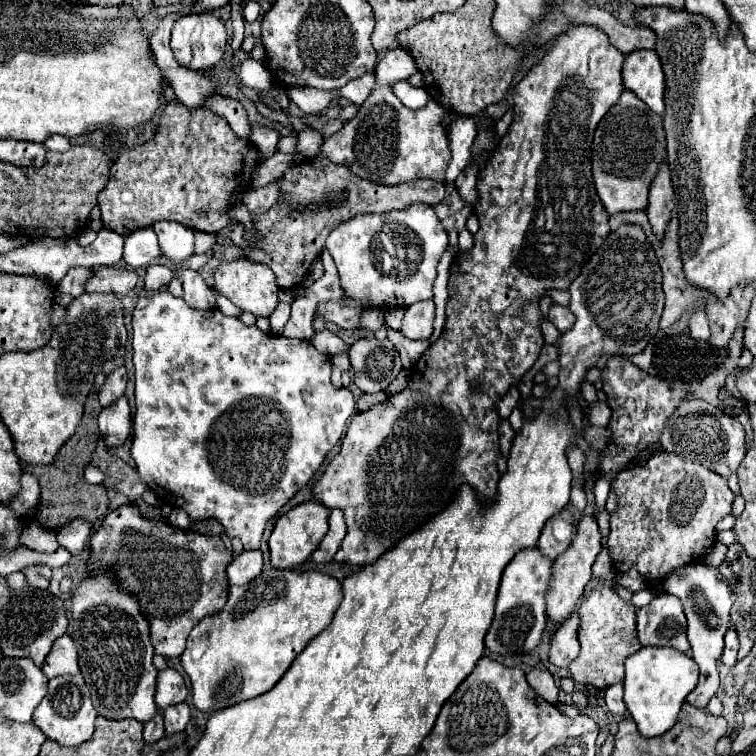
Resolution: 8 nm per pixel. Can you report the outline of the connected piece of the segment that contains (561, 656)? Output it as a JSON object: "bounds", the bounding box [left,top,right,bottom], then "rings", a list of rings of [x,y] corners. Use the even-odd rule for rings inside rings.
{"bounds":[549,604,579,668],"rings":[[[579,604],[575,612],[557,628],[553,640],[551,640],[551,652],[549,658],[555,666],[563,668],[573,662],[573,658],[579,654],[579,640],[577,640],[577,628],[579,628]]]}

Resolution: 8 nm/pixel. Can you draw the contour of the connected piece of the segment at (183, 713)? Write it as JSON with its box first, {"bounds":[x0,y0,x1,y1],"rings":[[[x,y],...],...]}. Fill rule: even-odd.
{"bounds":[163,702,189,734],"rings":[[[185,702],[169,706],[163,712],[165,718],[165,734],[175,734],[175,732],[183,732],[187,722],[189,722],[189,706]]]}

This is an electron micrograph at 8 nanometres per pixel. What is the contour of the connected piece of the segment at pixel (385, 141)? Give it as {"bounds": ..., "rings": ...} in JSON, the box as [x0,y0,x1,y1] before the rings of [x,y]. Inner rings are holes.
{"bounds":[313,48,451,184],"rings":[[[393,48],[385,52],[385,56],[379,60],[375,68],[375,76],[379,76],[379,82],[371,90],[369,98],[359,106],[355,118],[345,122],[345,126],[337,134],[323,140],[321,150],[313,158],[327,156],[335,164],[339,164],[339,158],[355,158],[349,166],[351,172],[379,184],[401,184],[419,178],[443,180],[445,168],[451,160],[447,130],[443,130],[441,126],[441,116],[445,114],[445,108],[405,108],[393,94],[391,86],[387,86],[387,62],[391,62],[391,56],[409,54],[403,48]]]}

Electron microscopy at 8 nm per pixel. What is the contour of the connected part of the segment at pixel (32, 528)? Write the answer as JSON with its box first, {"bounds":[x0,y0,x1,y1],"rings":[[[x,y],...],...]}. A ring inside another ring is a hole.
{"bounds":[21,524,59,554],"rings":[[[29,524],[29,526],[23,528],[21,544],[27,546],[27,548],[31,548],[31,550],[45,552],[45,554],[51,554],[51,552],[55,552],[59,548],[59,542],[57,542],[55,534],[39,528],[37,524]]]}

